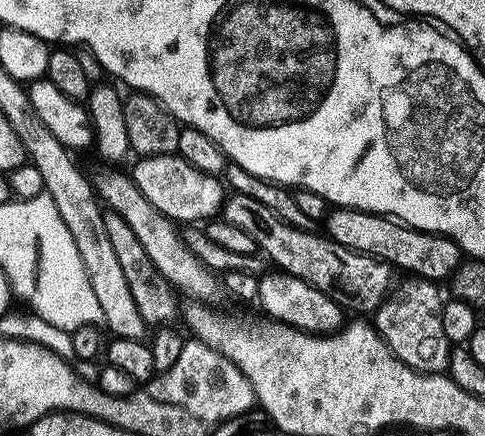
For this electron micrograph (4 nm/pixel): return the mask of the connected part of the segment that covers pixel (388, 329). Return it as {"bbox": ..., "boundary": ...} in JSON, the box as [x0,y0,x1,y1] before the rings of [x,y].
{"bbox":[372,282,452,373],"boundary":[[[425,282],[415,289],[412,297],[403,302],[389,299],[376,310],[372,323],[383,338],[389,352],[411,369],[422,373],[441,373],[448,368],[449,351],[452,342],[446,339],[445,327],[441,321],[444,298],[435,282]]]}

